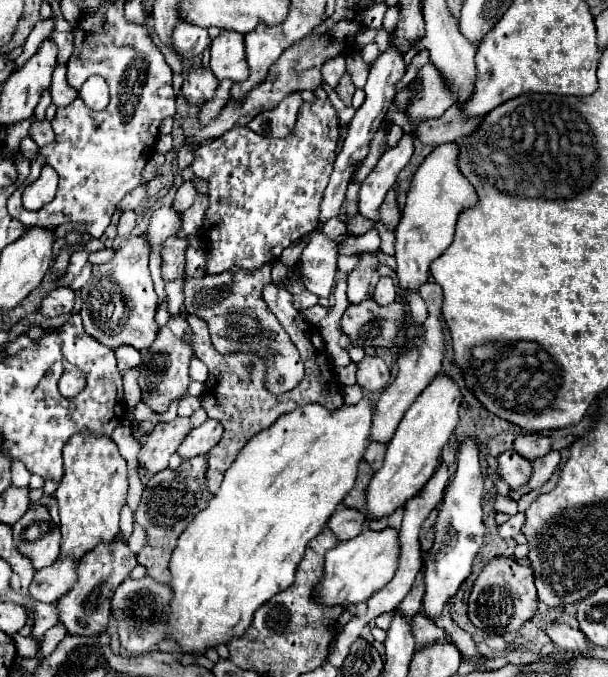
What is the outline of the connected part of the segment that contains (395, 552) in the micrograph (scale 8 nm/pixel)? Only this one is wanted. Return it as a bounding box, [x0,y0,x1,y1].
[311,529,399,607]

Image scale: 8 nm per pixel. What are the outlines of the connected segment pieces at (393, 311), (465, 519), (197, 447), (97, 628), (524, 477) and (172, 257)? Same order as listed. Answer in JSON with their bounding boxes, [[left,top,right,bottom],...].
[[339,299,407,347],[423,439,485,617],[177,421,221,459],[57,539,137,635],[497,451,531,489],[161,237,187,281]]

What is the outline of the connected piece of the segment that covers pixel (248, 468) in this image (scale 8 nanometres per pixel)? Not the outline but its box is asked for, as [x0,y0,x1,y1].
[167,399,373,655]

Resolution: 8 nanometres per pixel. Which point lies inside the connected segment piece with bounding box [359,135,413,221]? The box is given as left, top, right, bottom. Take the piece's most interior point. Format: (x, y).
(382, 178)

